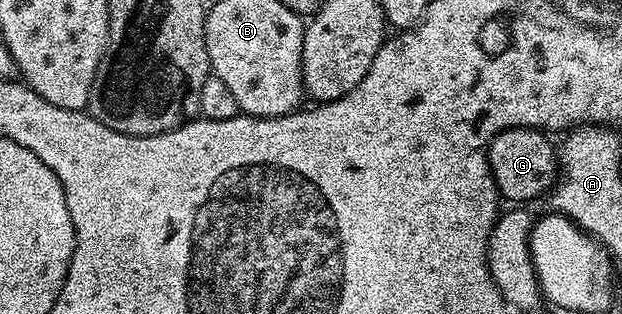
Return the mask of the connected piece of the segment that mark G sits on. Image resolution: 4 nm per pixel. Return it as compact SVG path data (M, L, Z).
M517 126L500 132L490 142L490 174L494 178L497 193L501 197L503 194L510 204L530 204L526 202L540 197L542 193L545 195L555 185L560 158L555 143L553 146L546 138L549 137L543 131Z

